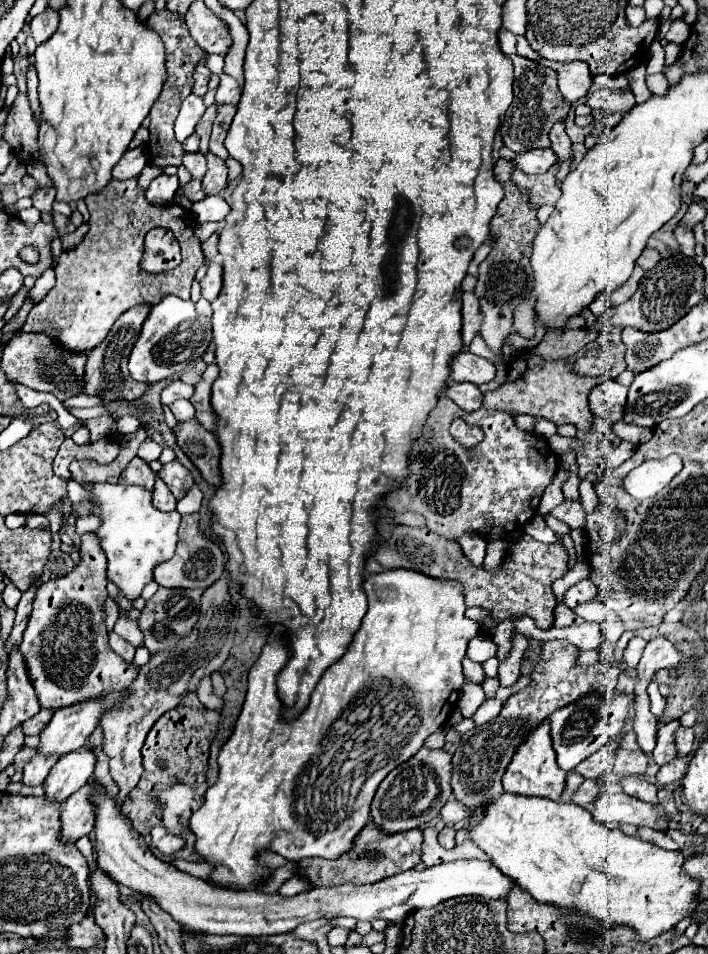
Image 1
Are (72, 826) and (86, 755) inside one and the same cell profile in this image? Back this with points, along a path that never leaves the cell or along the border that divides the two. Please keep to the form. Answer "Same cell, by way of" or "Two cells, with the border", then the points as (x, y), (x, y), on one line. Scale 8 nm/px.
Two cells, with the border (62, 803), (65, 803), (69, 796), (77, 793), (77, 790), (82, 788), (82, 785), (89, 783)

